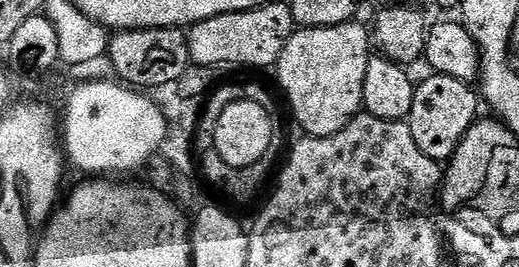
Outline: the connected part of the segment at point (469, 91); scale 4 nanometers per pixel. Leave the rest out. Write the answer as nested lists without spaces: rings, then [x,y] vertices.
[[[429,75],[422,85],[420,82],[414,88],[411,111],[407,118],[407,123],[411,127],[411,135],[415,135],[415,143],[419,143],[419,151],[423,151],[423,155],[435,159],[438,163],[448,162],[449,158],[453,156],[453,152],[459,147],[461,140],[467,135],[469,128],[474,121],[478,120],[477,101],[479,105],[479,97],[474,86],[459,79]]]

